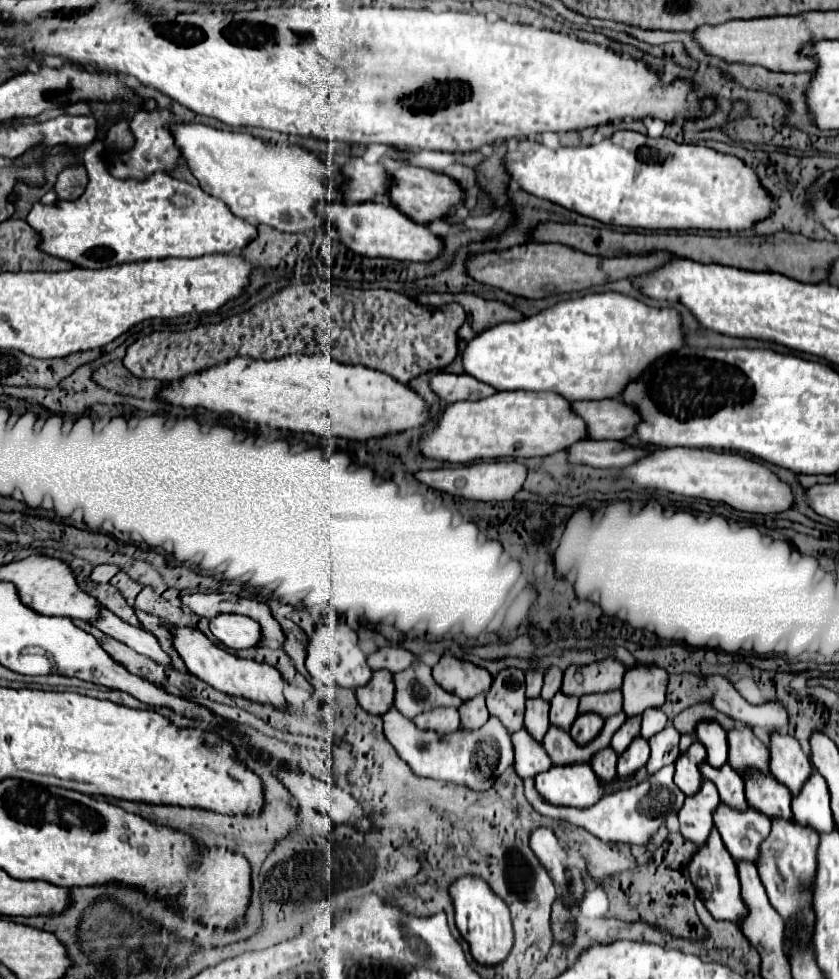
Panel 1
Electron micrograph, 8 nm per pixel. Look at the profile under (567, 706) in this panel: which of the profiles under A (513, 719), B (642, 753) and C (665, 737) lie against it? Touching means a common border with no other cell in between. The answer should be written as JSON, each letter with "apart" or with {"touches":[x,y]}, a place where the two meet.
{"A":"apart","B":"apart","C":"apart"}

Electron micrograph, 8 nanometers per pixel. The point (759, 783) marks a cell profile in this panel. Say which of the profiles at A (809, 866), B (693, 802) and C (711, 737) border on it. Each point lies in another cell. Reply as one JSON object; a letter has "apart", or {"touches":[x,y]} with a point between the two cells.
{"A":{"touches":[782,817]},"B":"apart","C":"apart"}

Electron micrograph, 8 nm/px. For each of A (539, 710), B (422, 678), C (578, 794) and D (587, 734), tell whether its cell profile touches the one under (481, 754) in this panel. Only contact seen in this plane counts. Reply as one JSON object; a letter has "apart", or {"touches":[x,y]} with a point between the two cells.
{"A":"apart","B":{"touches":[401,712]},"C":"apart","D":"apart"}

